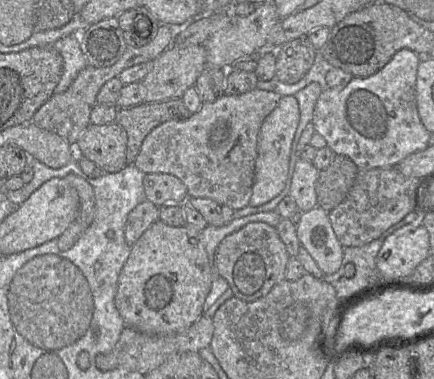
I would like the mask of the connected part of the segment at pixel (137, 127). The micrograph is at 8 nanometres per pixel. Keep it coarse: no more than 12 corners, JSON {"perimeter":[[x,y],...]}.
{"perimeter":[[182,98],[118,108],[134,163],[155,127],[191,115]]}

